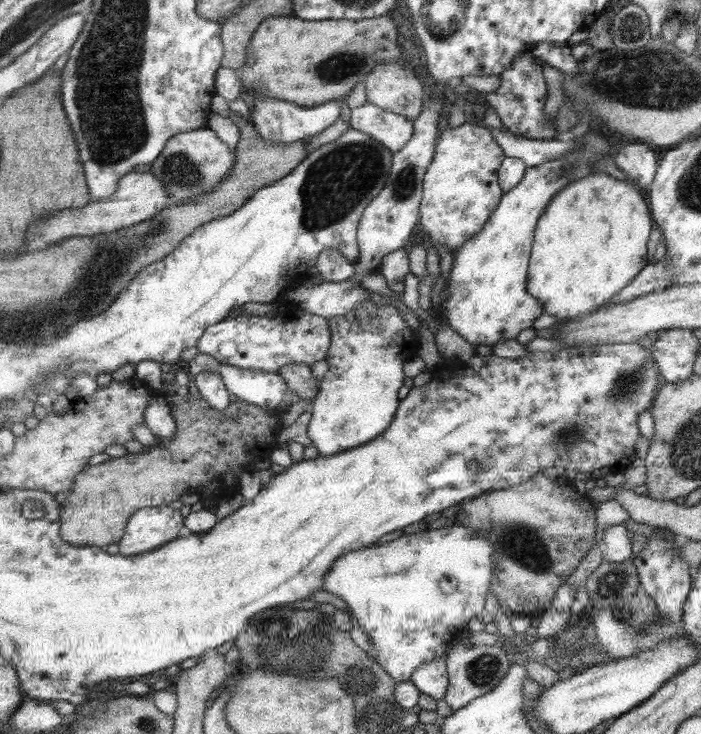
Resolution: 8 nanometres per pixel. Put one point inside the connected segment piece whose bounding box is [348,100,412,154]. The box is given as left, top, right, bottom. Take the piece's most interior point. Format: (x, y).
(391, 130)

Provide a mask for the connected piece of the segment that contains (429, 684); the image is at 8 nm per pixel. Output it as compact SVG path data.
M437 657L429 662L421 664L413 671L410 681L417 687L420 693L431 698L442 699L448 690L448 673L445 657Z

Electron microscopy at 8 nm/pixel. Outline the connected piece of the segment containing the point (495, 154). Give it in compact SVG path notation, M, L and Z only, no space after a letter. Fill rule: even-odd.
M466 121L441 132L432 162L423 178L424 196L421 198L419 221L425 245L435 250L447 247L454 255L461 244L483 230L503 194L497 174L504 157L491 133L479 124Z

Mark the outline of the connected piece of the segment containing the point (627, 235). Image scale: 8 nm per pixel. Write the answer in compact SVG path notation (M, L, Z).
M591 174L591 176L585 176L585 178L569 183L567 187L563 187L557 194L553 195L551 202L545 207L539 222L536 224L535 234L532 238L531 255L528 259L527 291L529 295L533 295L541 303L541 309L557 320L560 318L576 319L608 304L609 299L614 299L617 292L621 291L625 284L629 284L629 280L633 280L637 272L640 272L641 268L647 264L645 242L647 242L649 230L651 230L651 217L641 192L635 190L635 186L630 181L613 180L607 174Z

